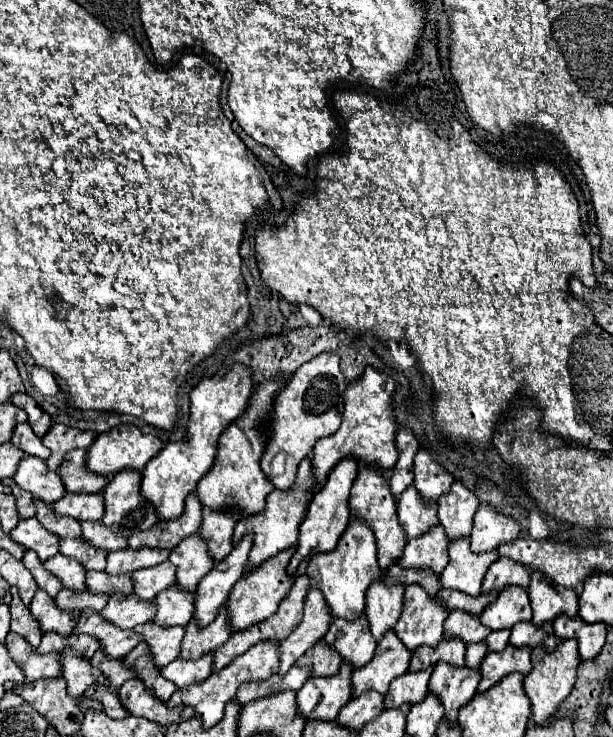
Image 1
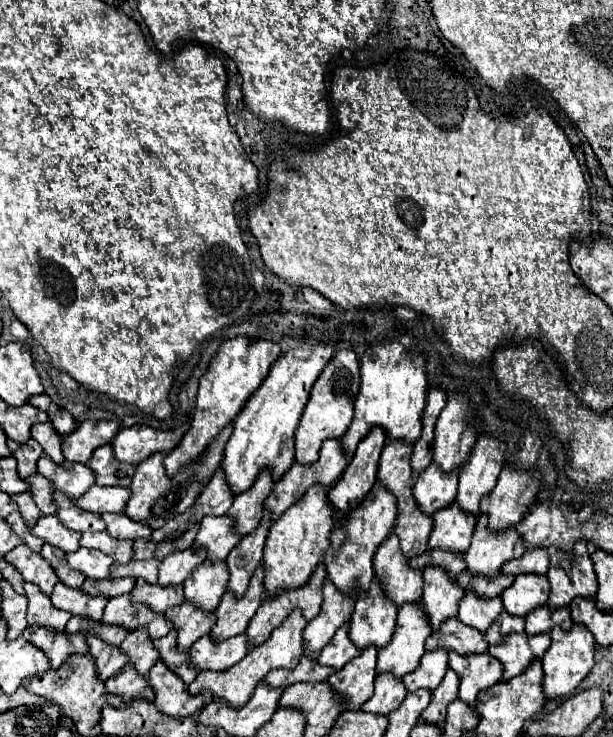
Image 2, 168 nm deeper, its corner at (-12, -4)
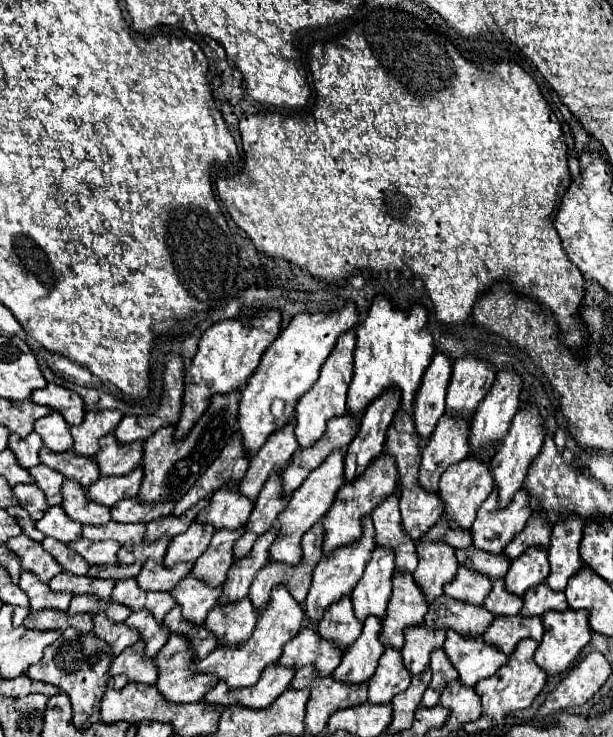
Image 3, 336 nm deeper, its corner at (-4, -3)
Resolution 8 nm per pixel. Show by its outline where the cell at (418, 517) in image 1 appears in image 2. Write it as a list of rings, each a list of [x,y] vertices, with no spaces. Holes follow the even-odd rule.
[[[430,464],[414,484],[414,498],[422,514],[432,516],[434,512],[448,508],[456,498],[458,472],[444,474],[436,464]]]

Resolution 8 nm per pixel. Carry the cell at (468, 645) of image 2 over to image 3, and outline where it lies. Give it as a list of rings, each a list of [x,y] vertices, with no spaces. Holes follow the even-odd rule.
[[[442,595],[436,603],[430,603],[424,625],[462,631],[464,635],[482,635],[494,615],[486,607],[472,607],[470,603],[456,603]]]

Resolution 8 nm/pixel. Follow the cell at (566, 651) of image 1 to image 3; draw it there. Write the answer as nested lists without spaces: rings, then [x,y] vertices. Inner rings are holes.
[[[548,611],[542,619],[544,637],[534,653],[534,661],[546,673],[562,673],[590,641],[592,629],[588,623],[588,611]]]

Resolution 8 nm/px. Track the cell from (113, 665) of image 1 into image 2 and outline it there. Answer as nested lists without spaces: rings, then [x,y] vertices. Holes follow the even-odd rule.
[[[144,628],[130,632],[124,638],[124,644],[120,644],[120,650],[128,656],[128,662],[132,662],[136,672],[140,672],[142,676],[146,676],[158,660],[158,652],[152,646],[152,640],[148,638],[148,632]]]

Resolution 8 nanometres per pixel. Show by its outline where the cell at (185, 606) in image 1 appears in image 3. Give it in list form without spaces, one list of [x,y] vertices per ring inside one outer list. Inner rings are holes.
[[[240,527],[240,531],[216,531],[206,553],[194,563],[192,575],[196,575],[206,583],[212,583],[214,587],[222,585],[230,565],[234,563],[232,547],[242,533],[244,527]]]

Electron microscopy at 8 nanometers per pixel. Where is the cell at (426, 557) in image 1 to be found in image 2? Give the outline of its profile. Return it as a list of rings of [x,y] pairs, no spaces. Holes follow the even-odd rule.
[[[450,504],[448,508],[442,508],[436,512],[434,518],[434,528],[430,532],[428,540],[428,550],[446,550],[454,554],[462,554],[468,550],[474,526],[476,526],[476,516],[460,512],[456,504]]]

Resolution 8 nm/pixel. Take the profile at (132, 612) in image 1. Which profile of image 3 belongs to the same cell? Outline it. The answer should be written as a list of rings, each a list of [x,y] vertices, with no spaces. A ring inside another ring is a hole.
[[[144,563],[144,569],[140,571],[138,585],[144,591],[172,591],[176,583],[192,569],[192,563],[178,563],[176,567],[164,567],[162,563]]]

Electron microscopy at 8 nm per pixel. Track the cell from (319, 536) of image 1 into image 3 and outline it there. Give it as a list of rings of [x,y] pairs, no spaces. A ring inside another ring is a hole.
[[[384,391],[380,399],[368,405],[360,419],[360,429],[346,451],[346,481],[354,481],[384,451],[384,435],[398,405],[400,395],[396,391]]]

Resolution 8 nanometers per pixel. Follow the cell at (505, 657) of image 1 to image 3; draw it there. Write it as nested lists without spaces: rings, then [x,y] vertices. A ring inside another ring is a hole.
[[[502,615],[502,617],[494,617],[494,621],[484,633],[484,641],[496,645],[500,651],[510,655],[516,649],[518,641],[528,637],[540,641],[542,635],[544,635],[542,617],[524,619],[524,615],[512,615],[512,617]]]

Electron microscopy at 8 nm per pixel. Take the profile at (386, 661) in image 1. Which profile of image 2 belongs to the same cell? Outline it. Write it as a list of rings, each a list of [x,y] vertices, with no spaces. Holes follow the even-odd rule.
[[[404,604],[398,610],[396,620],[396,632],[388,646],[378,650],[378,674],[392,674],[396,678],[402,678],[404,674],[418,668],[422,656],[424,656],[424,642],[430,636],[428,620],[424,618],[424,612],[420,612],[418,604]]]

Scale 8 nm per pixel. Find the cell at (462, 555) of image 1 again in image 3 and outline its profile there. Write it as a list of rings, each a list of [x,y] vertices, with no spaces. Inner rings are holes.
[[[524,487],[516,491],[512,503],[500,511],[496,503],[496,489],[478,509],[476,521],[472,525],[472,545],[482,551],[502,553],[504,547],[524,529],[524,523],[532,515],[528,503],[528,491]]]

